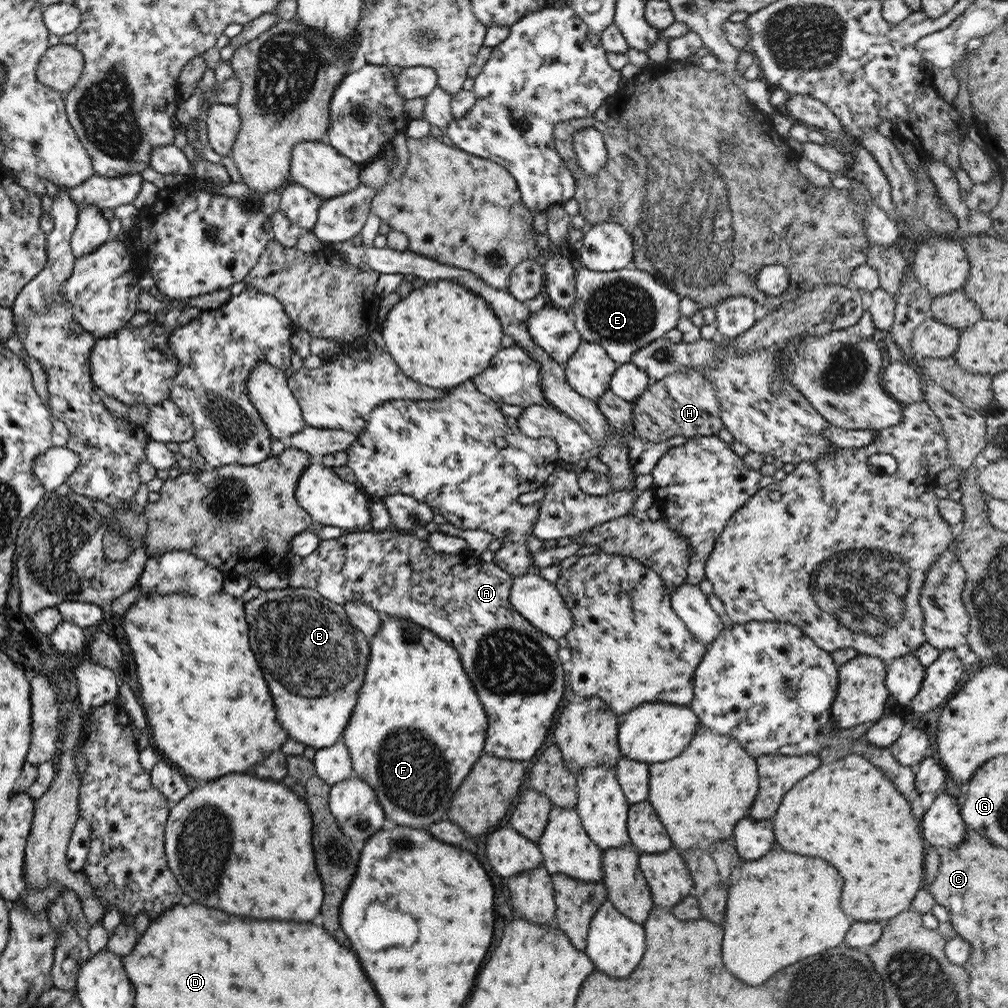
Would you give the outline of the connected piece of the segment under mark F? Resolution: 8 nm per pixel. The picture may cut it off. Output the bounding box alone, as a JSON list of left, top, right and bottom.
[339,616,487,828]

